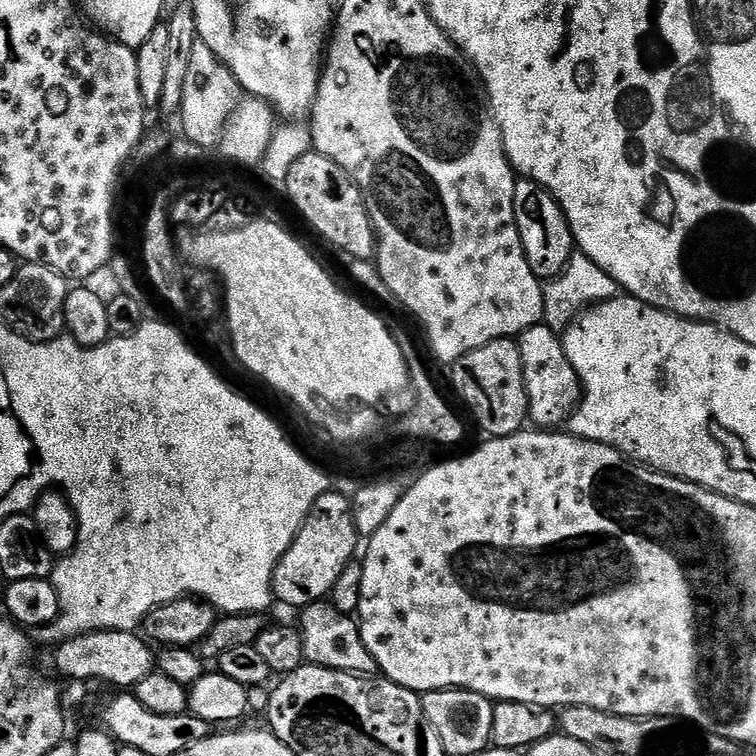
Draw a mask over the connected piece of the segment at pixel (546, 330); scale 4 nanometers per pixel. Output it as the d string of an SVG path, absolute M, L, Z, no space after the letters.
M541 322L520 333L518 343L522 354L524 381L528 395L528 415L531 423L540 430L559 429L576 411L582 395L580 379L574 366L570 366L566 358L561 337L547 324Z

